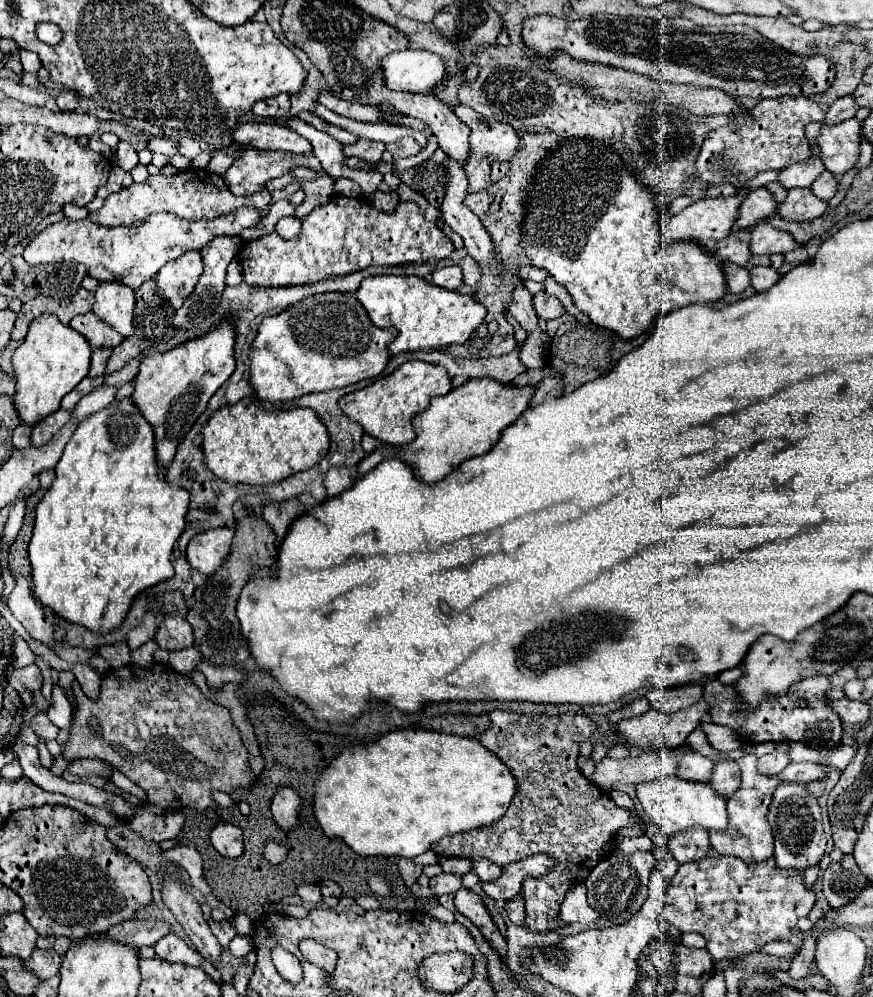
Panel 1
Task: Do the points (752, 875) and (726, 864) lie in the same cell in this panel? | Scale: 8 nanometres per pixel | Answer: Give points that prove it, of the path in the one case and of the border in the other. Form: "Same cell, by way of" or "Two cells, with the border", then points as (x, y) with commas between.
Same cell, by way of (740, 867)

